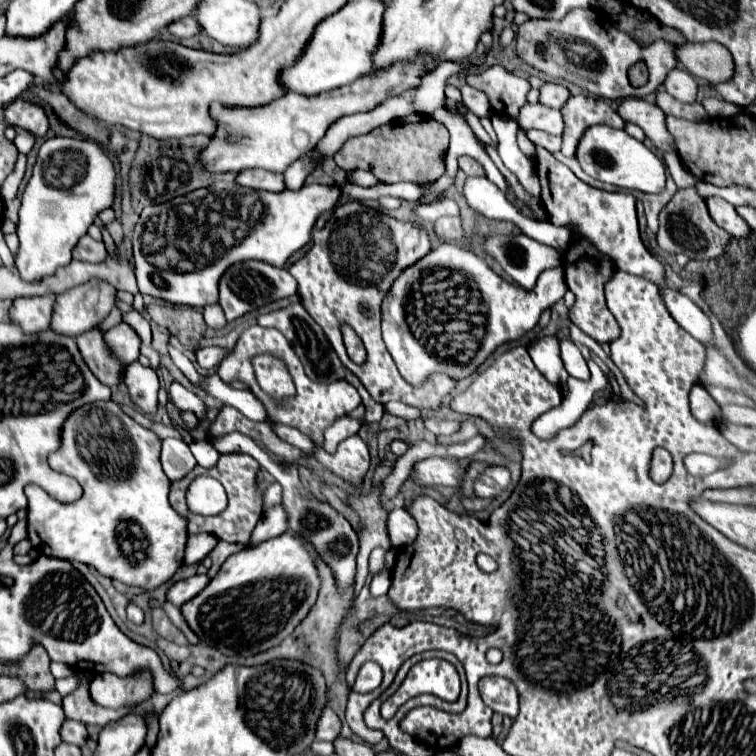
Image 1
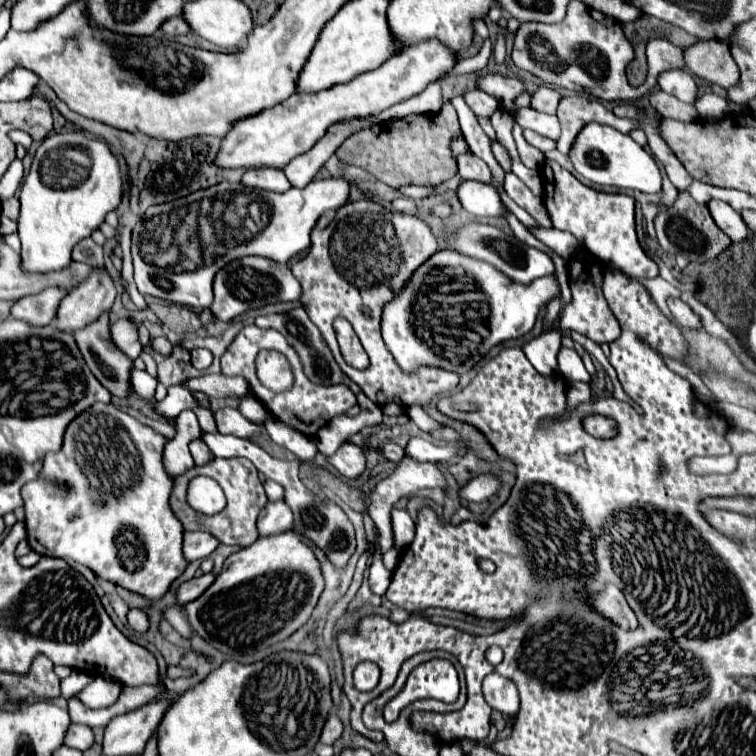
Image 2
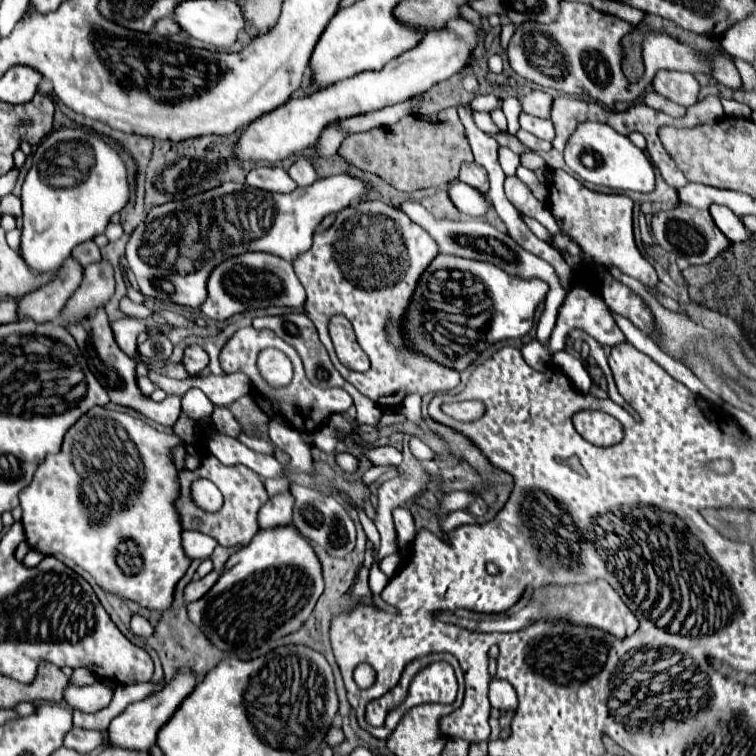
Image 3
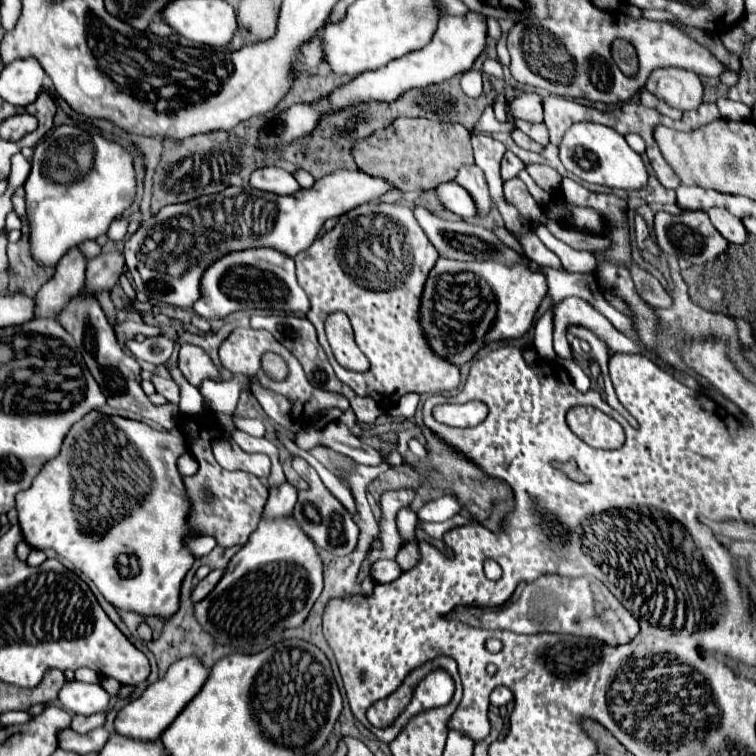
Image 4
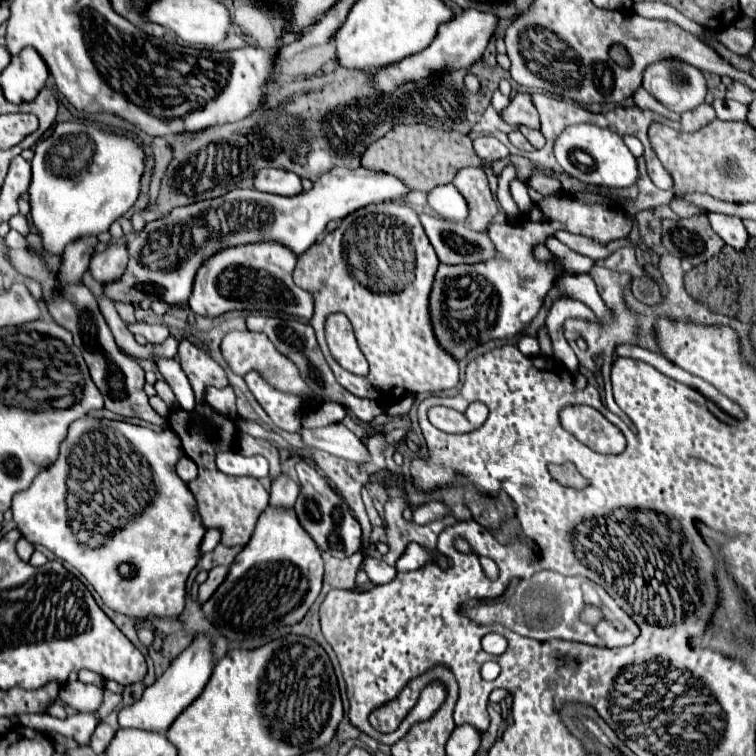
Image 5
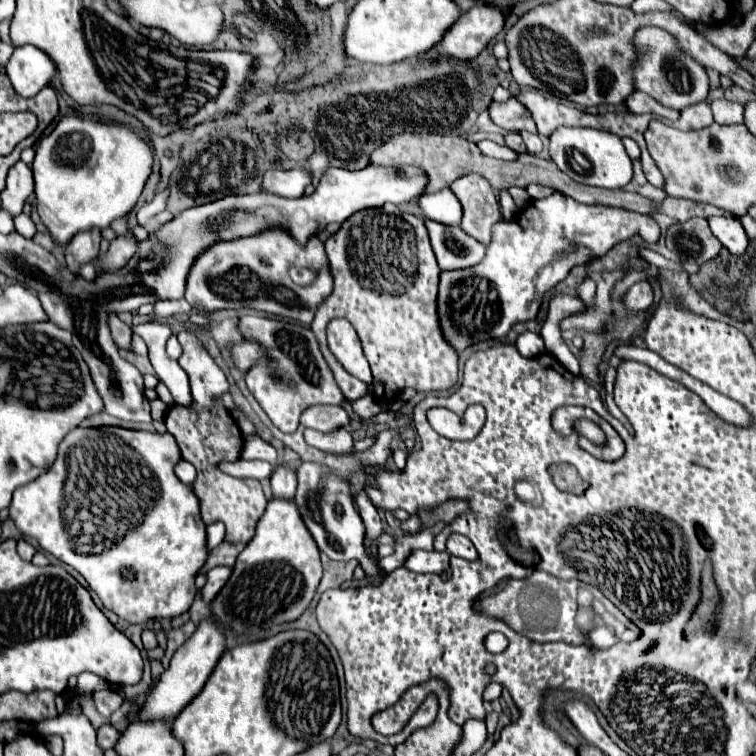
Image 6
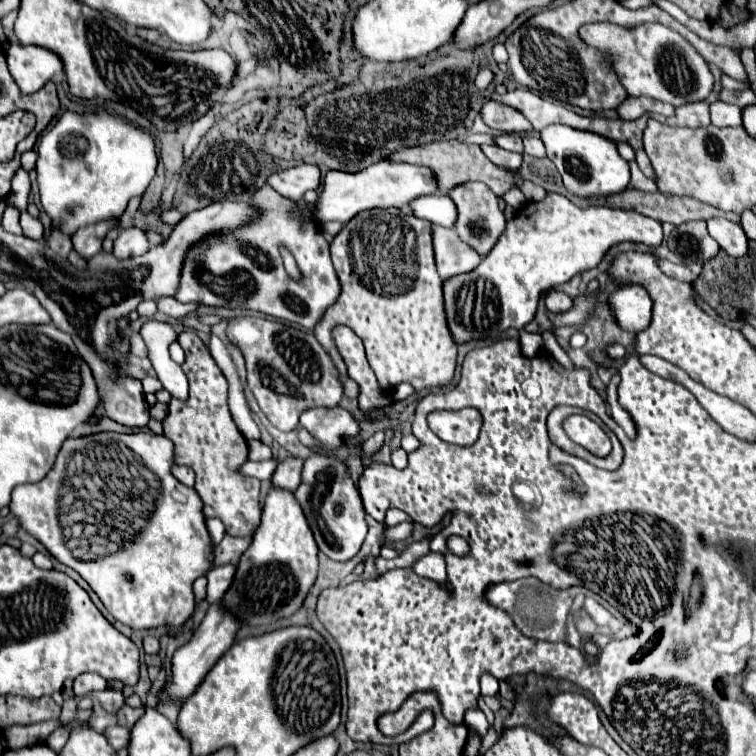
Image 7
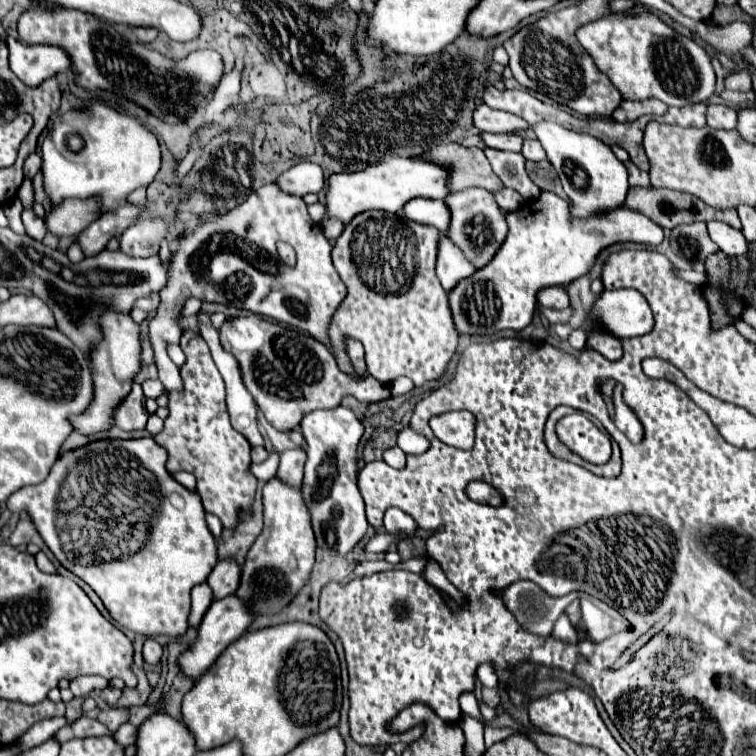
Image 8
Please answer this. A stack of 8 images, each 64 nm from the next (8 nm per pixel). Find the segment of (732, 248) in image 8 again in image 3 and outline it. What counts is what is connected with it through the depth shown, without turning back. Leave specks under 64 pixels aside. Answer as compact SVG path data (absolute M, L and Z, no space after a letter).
M712 204L709 212L713 221L716 222L716 226L722 230L722 234L724 234L730 242L744 242L744 240L750 236L750 232L748 232L746 226L742 224L742 220L740 220L730 208Z

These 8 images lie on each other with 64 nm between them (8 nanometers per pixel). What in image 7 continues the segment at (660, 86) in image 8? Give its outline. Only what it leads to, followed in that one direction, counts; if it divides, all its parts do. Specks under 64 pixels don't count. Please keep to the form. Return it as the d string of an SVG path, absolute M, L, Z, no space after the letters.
M596 22L584 24L580 36L586 44L610 54L616 74L624 84L628 96L650 96L672 106L682 106L698 100L706 100L712 92L714 76L702 56L674 30L662 24L640 24L634 28L622 28L616 24Z

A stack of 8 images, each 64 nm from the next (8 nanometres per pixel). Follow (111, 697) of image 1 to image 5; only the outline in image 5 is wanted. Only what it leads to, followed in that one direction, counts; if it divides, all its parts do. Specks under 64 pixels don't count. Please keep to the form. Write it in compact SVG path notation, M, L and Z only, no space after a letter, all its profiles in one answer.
M68 682L60 688L58 696L68 708L74 708L76 712L96 712L102 702L104 702L104 690L94 686L94 684L84 684L84 682Z

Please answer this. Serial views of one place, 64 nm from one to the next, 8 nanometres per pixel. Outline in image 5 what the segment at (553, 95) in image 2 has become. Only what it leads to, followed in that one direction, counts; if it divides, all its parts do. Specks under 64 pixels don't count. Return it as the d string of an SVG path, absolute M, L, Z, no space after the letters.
M520 92L512 98L508 108L502 112L502 120L506 120L512 126L520 126L520 124L528 124L530 128L540 126L536 106L532 104L532 96L528 92Z

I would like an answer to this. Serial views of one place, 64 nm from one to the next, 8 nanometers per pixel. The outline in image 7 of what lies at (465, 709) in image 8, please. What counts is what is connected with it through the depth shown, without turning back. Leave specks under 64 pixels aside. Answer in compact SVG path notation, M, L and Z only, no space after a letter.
M468 710L466 716L464 716L464 724L466 724L470 734L476 734L480 738L484 738L488 728L490 728L488 722L486 722L486 716L482 714L482 710Z

